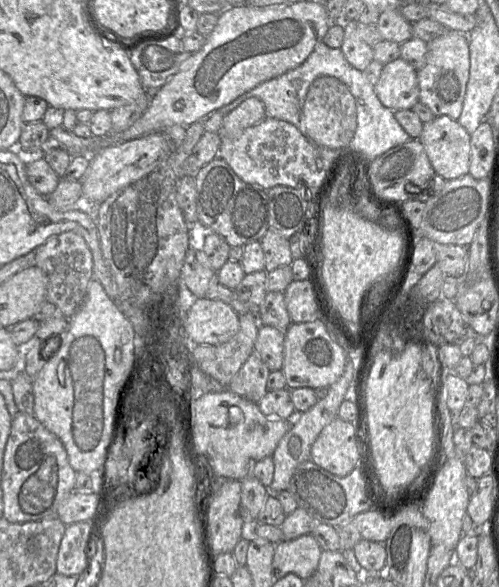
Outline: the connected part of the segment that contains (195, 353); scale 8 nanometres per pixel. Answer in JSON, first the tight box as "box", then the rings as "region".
{"box":[189,314,259,388],"region":[[[239,314],[239,330],[228,342],[219,345],[189,344],[194,363],[204,374],[227,388],[254,350],[259,325],[257,315]]]}

